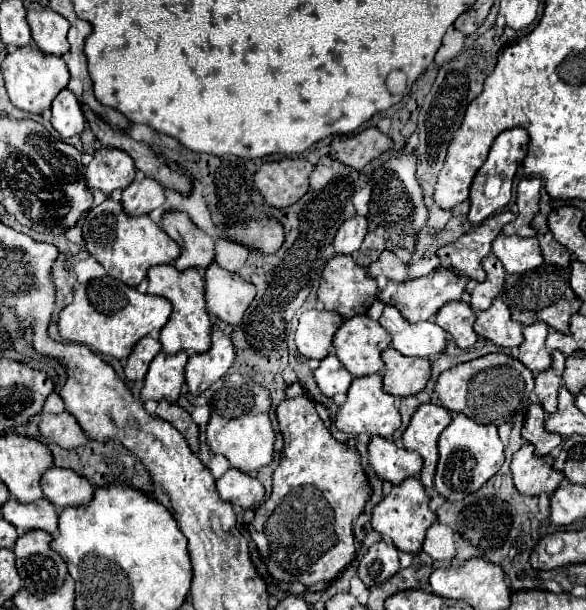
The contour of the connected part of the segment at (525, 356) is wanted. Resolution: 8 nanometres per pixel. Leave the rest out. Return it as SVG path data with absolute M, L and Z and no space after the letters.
M536 321L536 325L524 327L524 343L520 345L518 359L530 369L530 371L544 371L548 365L552 365L552 357L544 347L548 335L548 325L542 321Z

